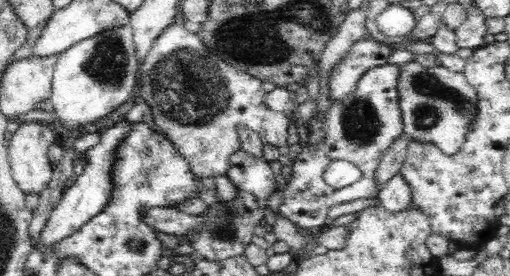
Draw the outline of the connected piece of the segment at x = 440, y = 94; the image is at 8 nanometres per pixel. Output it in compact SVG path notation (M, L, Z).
M416 60L400 65L398 75L398 103L403 118L403 133L410 142L434 143L446 155L461 151L466 135L471 131L478 113L478 94L468 83L464 72L454 72L440 65L424 68Z

